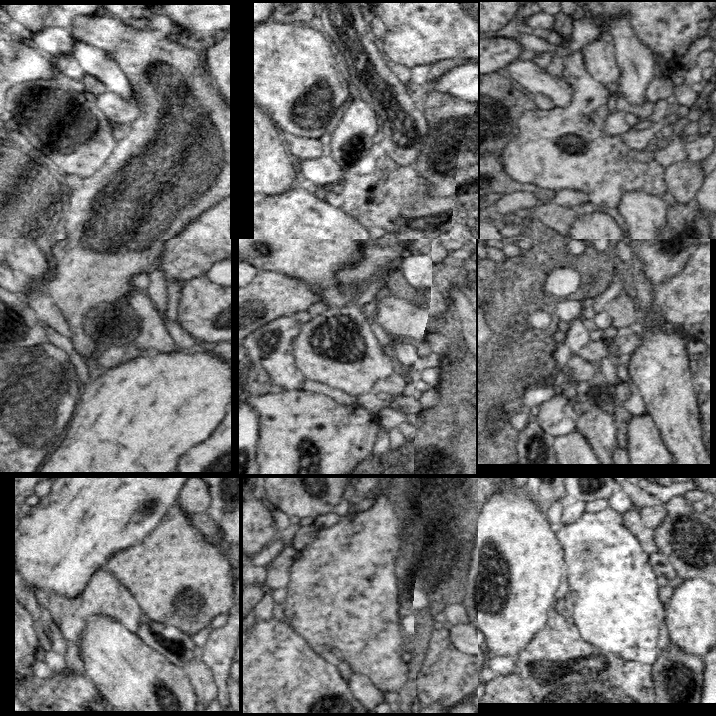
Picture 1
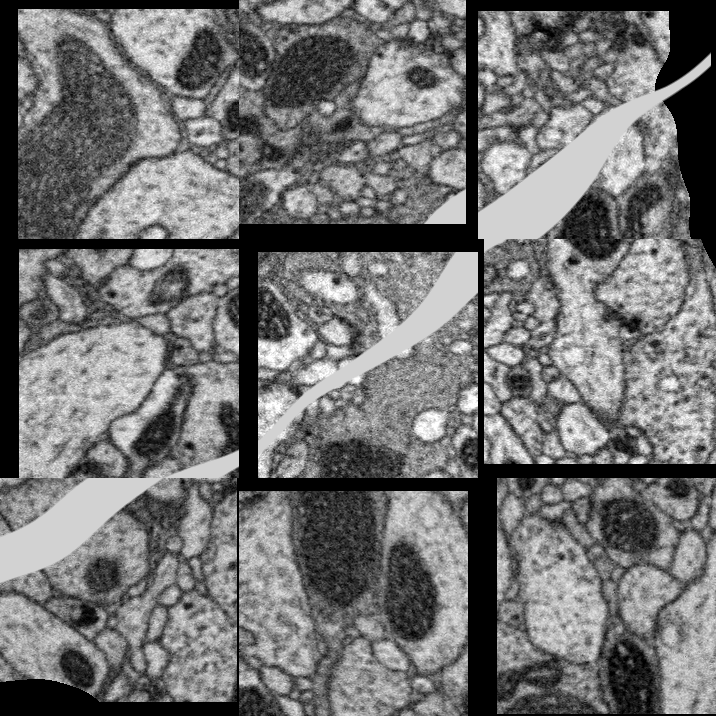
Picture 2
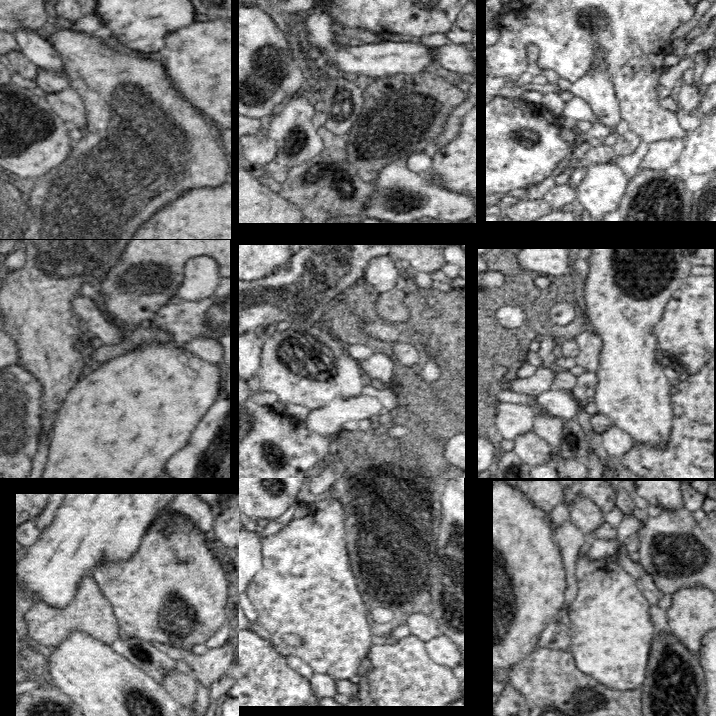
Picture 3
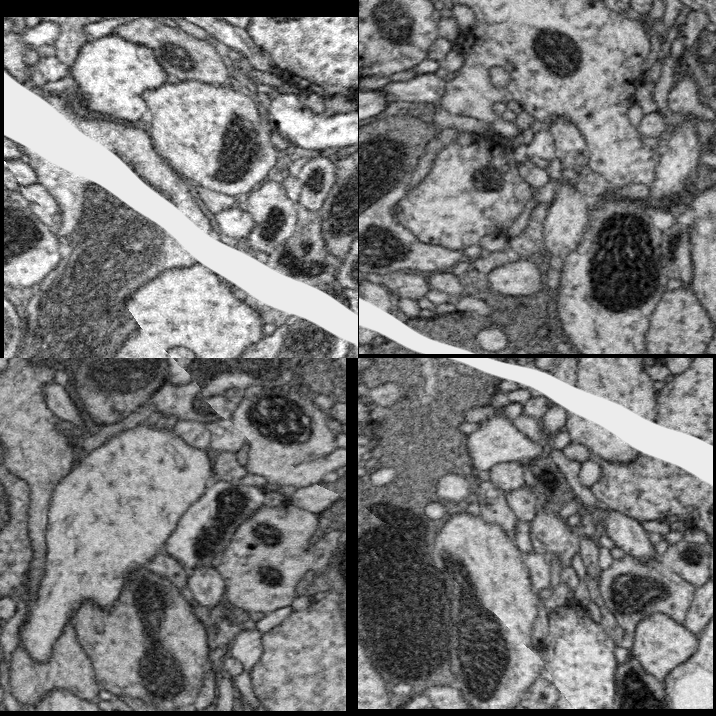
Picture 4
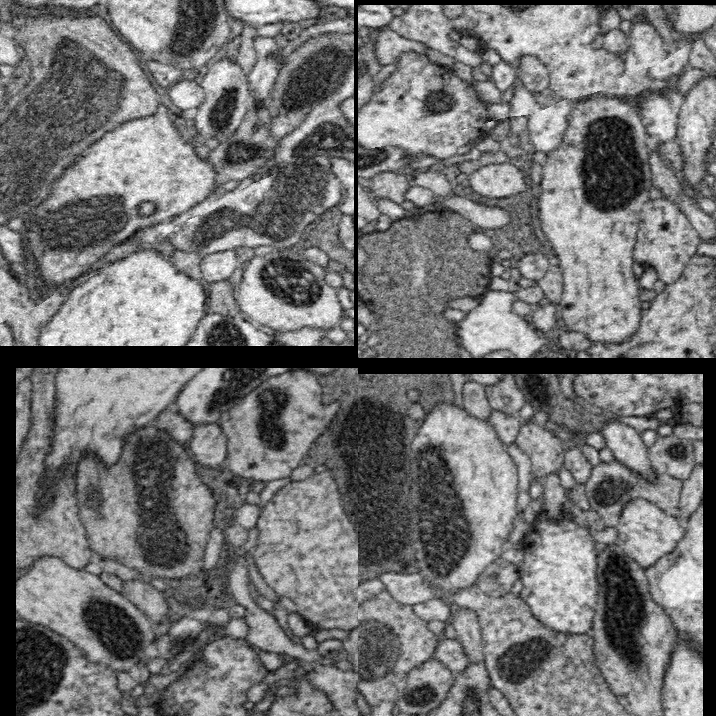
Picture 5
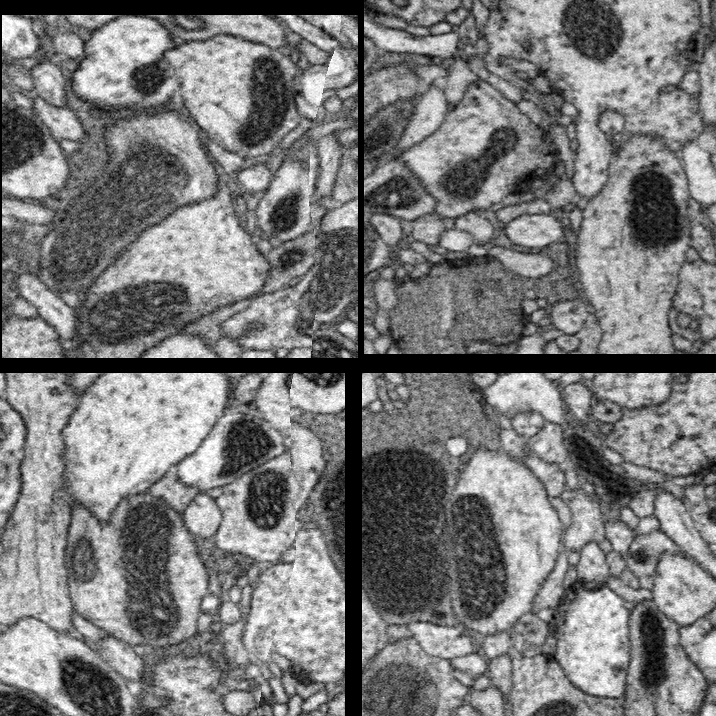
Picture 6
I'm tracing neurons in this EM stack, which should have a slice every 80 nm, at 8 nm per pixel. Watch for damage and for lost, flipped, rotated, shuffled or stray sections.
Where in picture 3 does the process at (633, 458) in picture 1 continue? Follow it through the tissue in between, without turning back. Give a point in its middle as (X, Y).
(659, 490)

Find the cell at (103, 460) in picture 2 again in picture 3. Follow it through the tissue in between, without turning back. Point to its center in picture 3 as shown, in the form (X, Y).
(189, 503)

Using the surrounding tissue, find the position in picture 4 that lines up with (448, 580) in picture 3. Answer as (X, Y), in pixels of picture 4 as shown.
(467, 651)

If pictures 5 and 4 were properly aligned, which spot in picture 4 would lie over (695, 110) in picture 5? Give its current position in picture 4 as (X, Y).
(708, 203)

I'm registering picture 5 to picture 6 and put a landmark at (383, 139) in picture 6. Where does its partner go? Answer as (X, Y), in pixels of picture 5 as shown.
(308, 90)

